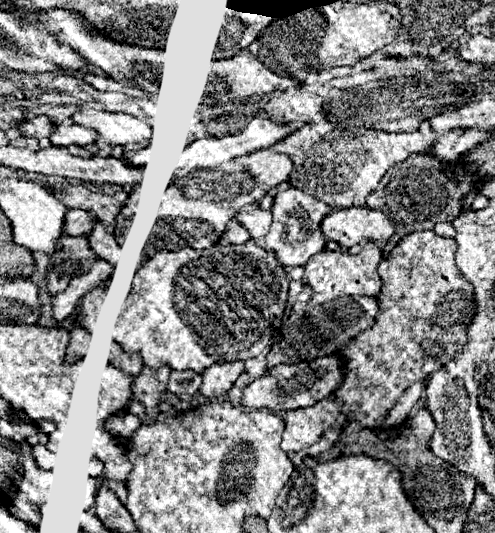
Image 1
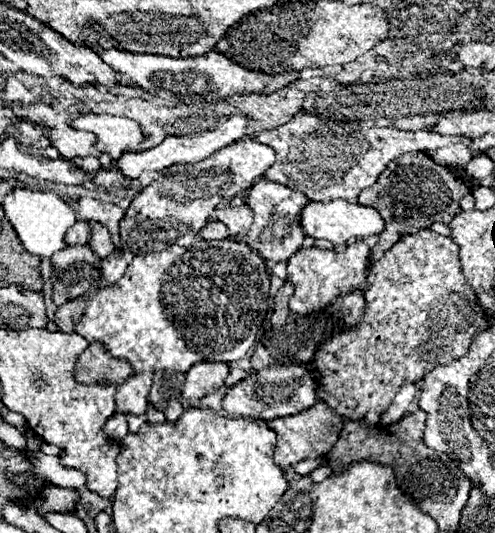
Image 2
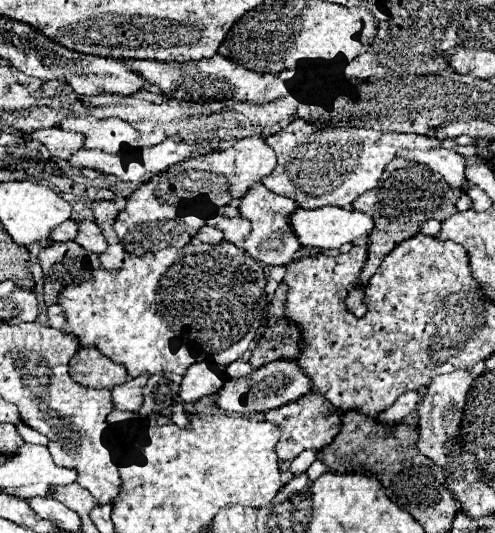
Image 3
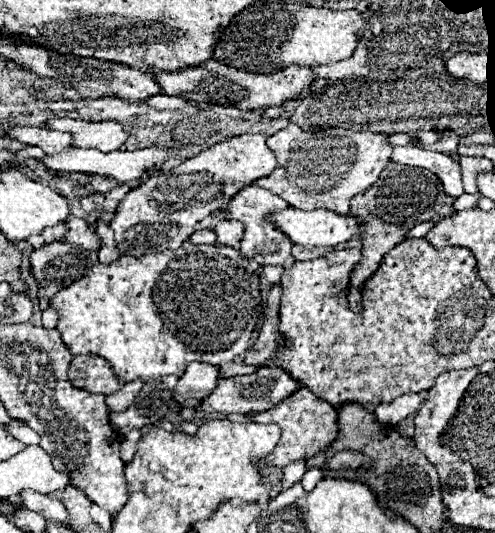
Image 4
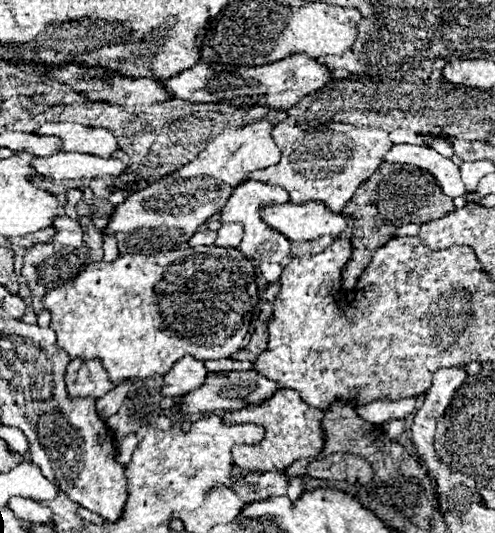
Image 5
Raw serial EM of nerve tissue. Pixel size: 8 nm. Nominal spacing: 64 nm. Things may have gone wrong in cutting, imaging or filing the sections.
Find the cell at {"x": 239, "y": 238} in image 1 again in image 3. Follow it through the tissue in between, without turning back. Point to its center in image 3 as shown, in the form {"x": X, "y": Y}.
{"x": 208, "y": 234}

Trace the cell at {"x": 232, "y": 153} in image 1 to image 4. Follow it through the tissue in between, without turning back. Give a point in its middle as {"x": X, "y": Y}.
{"x": 127, "y": 167}

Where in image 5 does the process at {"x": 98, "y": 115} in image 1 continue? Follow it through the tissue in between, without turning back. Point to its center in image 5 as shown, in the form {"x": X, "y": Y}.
{"x": 99, "y": 142}

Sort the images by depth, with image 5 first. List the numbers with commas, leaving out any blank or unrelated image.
5, 4, 3, 2, 1

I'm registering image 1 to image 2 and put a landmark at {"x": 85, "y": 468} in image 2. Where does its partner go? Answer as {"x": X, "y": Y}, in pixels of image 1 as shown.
{"x": 98, "y": 462}

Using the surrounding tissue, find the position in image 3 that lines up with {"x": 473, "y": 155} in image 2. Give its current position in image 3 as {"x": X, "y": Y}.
{"x": 469, "y": 155}

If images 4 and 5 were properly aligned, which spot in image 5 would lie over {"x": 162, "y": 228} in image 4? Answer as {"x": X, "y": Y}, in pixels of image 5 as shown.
{"x": 170, "y": 229}

